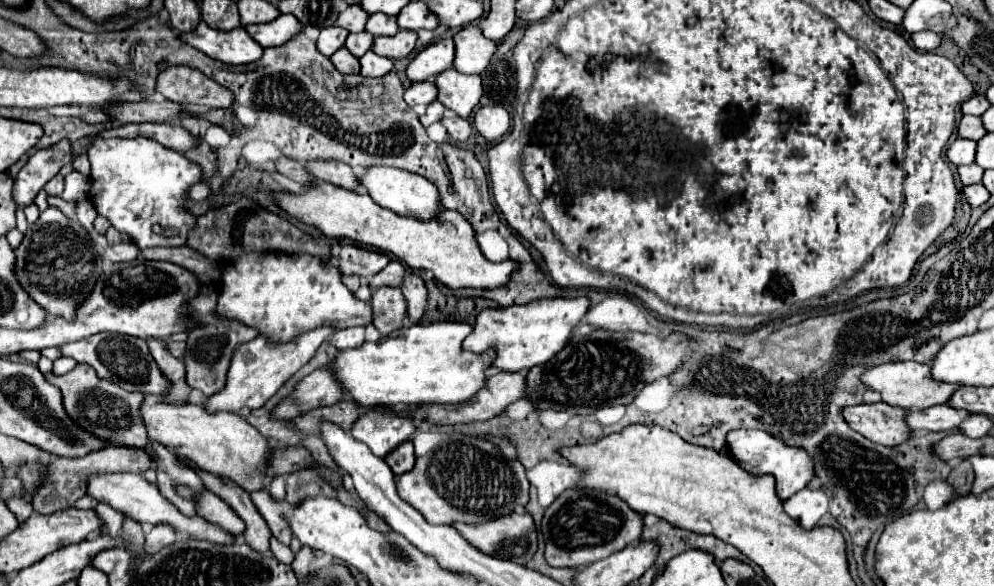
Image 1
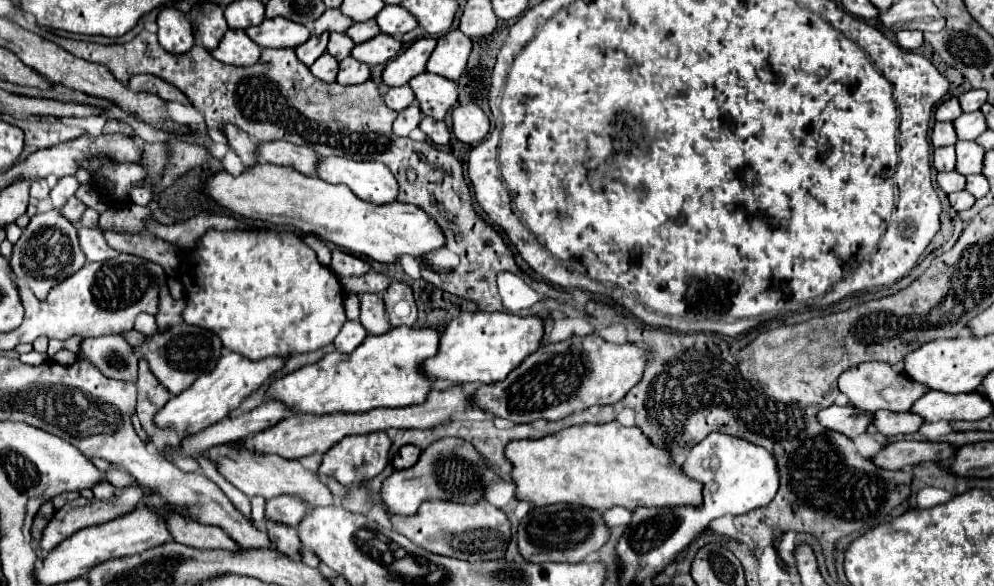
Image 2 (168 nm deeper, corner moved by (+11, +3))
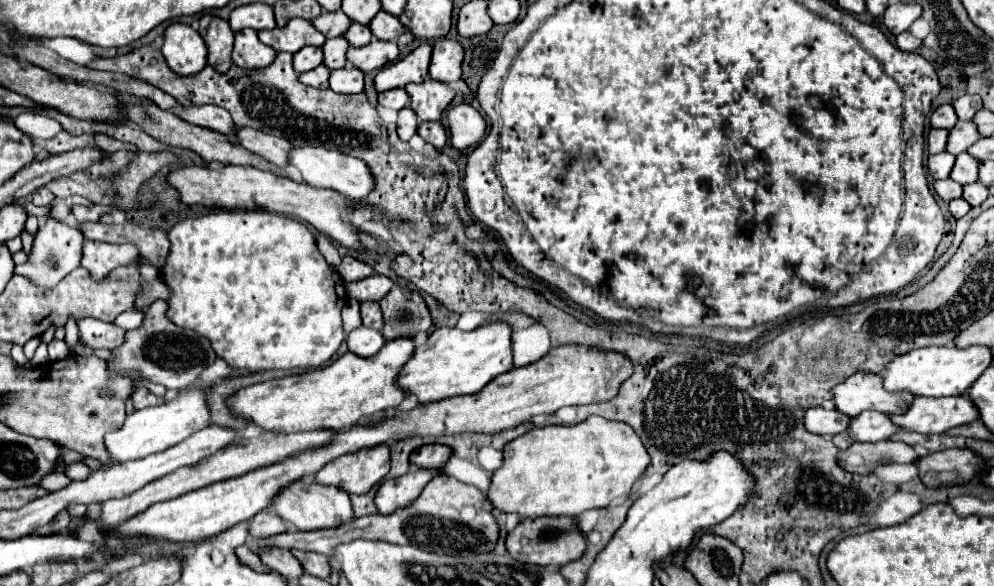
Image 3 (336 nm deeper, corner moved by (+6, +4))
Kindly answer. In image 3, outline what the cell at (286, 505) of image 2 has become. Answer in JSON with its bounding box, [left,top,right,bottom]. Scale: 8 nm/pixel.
[248,511,286,537]

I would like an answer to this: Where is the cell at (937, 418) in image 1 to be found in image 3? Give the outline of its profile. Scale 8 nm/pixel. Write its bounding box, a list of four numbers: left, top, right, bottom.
[846,411,900,443]

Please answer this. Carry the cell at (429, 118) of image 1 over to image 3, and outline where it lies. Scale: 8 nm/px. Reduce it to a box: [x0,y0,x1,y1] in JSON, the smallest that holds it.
[398,107,418,141]

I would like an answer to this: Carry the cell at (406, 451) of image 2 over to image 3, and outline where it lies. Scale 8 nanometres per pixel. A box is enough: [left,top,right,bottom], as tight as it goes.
[410,445,452,469]

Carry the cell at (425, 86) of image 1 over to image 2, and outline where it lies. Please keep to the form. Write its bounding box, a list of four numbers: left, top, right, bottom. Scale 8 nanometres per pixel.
[385,86,415,112]

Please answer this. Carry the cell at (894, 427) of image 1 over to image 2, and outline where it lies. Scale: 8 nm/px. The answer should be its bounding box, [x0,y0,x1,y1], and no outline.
[819,406,873,438]

